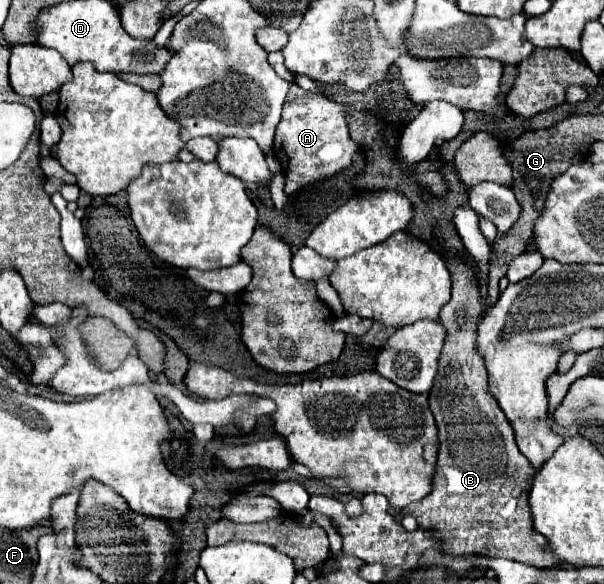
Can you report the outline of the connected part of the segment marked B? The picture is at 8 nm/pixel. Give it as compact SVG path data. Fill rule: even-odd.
M441 249L447 261L447 269L453 277L453 295L449 303L439 313L439 323L445 327L445 345L439 355L439 371L429 391L429 407L435 415L437 429L439 429L439 459L437 471L433 479L433 491L423 501L411 505L403 515L417 515L419 527L427 527L435 531L441 541L443 549L455 555L485 555L485 557L505 557L515 559L535 567L559 567L559 557L547 547L547 539L533 529L533 517L529 509L529 493L527 481L535 473L527 457L517 449L513 429L497 405L495 397L487 391L487 369L483 355L475 347L477 339L477 325L483 319L483 299L479 291L479 281L475 277L473 267L459 257L457 251ZM495 515L495 523L489 519Z

